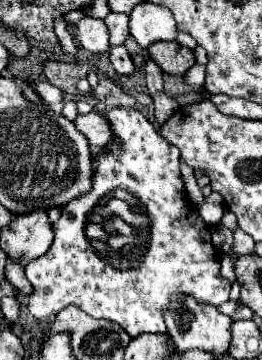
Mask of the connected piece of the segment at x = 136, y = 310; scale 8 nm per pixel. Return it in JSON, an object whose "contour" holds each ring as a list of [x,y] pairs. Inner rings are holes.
{"contour":[[[109,109],[107,121],[113,145],[97,155],[93,191],[67,203],[61,211],[61,219],[53,223],[55,239],[51,251],[43,255],[43,259],[35,259],[35,263],[25,267],[25,275],[33,285],[27,309],[35,319],[43,321],[57,315],[61,309],[75,305],[95,319],[119,323],[131,339],[141,333],[169,335],[163,313],[173,295],[191,295],[199,303],[221,305],[229,299],[231,281],[221,277],[221,255],[211,241],[211,227],[189,201],[179,173],[179,149],[161,137],[161,133],[137,109]],[[125,203],[127,211],[123,213],[121,207],[125,207]]]}

